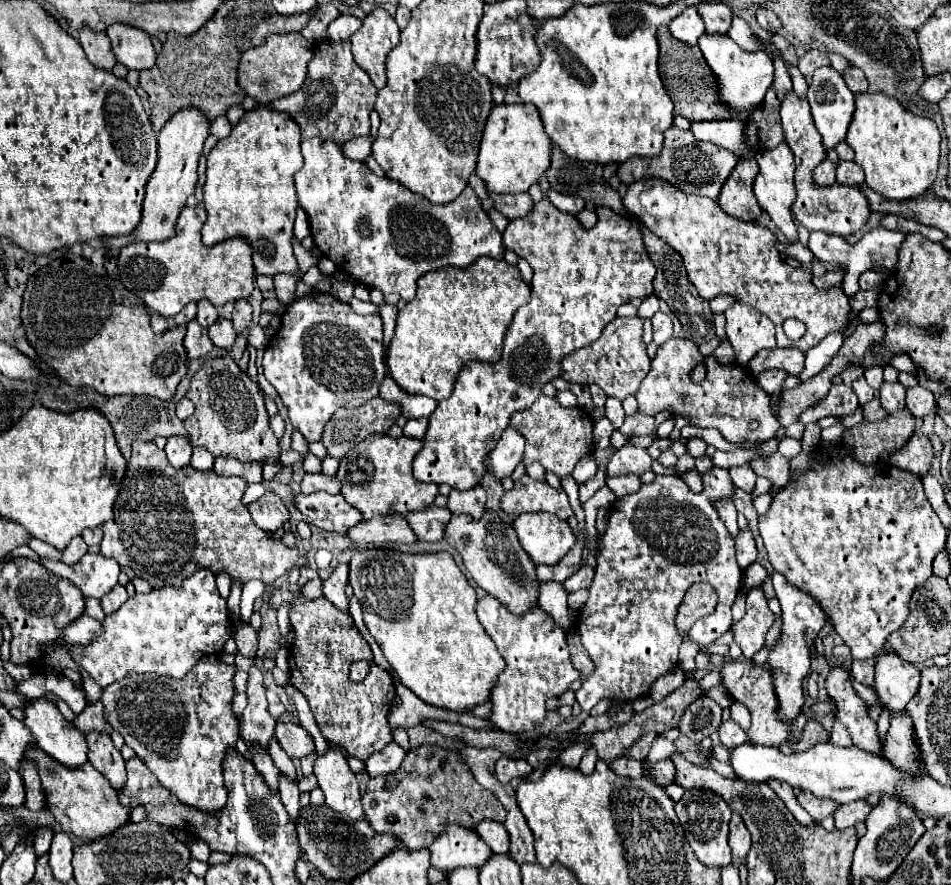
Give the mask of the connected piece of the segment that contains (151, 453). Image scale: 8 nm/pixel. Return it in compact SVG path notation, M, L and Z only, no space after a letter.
M134 440L128 470L114 502L114 516L102 526L104 538L100 544L100 554L104 558L114 558L120 566L130 566L134 574L150 582L152 588L180 586L182 580L190 578L200 568L208 568L212 574L226 572L230 574L232 582L240 584L246 584L254 578L262 580L264 584L272 584L292 566L296 566L298 550L286 548L280 540L270 540L268 534L252 522L248 508L240 502L240 494L244 494L246 484L248 482L238 476L224 478L214 470L200 472L192 466L174 468L168 462L164 450L156 448L152 442Z

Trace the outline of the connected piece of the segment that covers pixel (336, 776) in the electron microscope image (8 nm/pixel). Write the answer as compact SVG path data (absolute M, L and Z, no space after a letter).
M328 750L324 756L318 756L314 764L314 774L326 796L328 808L354 820L364 818L356 776L340 750Z

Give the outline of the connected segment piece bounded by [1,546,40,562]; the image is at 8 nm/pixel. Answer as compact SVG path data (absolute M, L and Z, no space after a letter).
M21 546L13 551L11 551L9 554L7 554L1 561L7 562L15 558L24 557L31 560L34 560L36 562L40 562L40 557L38 554L36 554L30 547L28 546Z

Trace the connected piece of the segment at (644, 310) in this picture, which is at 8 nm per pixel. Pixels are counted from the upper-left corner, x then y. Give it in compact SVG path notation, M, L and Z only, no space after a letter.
M652 294L648 298L642 300L642 304L638 306L638 316L640 318L652 318L652 314L658 312L658 298Z

